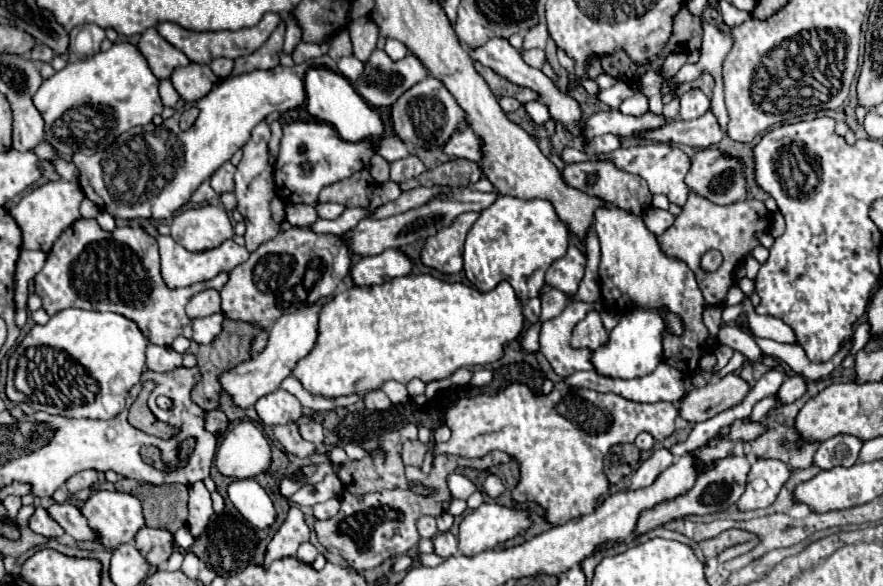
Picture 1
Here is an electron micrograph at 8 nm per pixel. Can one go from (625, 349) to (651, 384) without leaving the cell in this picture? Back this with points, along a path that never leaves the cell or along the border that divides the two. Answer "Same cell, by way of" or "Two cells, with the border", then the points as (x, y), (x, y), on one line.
Two cells, with the border (595, 370), (596, 373), (606, 377), (625, 380), (637, 379), (650, 375), (663, 362)

